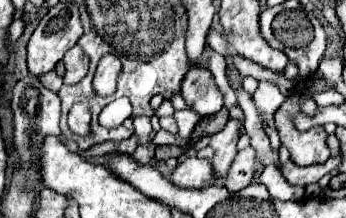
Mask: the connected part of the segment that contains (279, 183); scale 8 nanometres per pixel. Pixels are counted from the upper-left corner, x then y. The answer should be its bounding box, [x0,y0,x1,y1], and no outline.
[260,166,304,200]

